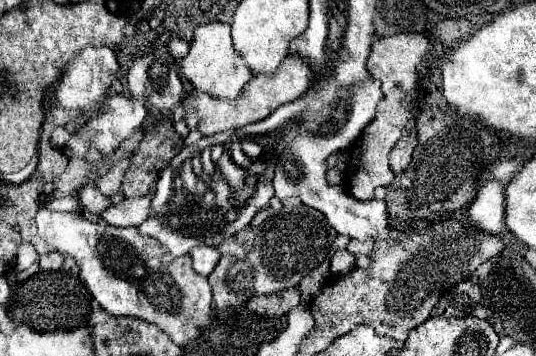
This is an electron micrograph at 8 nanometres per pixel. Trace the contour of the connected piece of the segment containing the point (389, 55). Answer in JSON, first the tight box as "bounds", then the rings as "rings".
{"bounds":[348,32,430,202],"rings":[[[416,32],[384,36],[372,44],[372,52],[368,58],[368,70],[374,78],[378,78],[382,82],[384,98],[380,100],[380,104],[376,108],[374,120],[364,128],[364,132],[362,132],[364,136],[356,144],[356,150],[352,154],[354,172],[348,174],[350,194],[362,202],[374,198],[376,186],[388,186],[394,180],[394,172],[390,170],[390,164],[388,164],[388,154],[412,118],[414,102],[418,98],[418,92],[416,92],[418,66],[428,50],[430,50],[428,38],[424,34],[416,34]]]}

